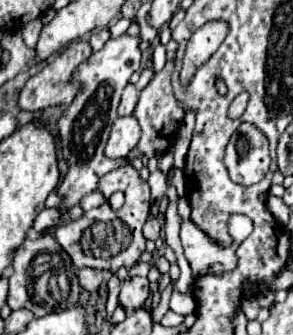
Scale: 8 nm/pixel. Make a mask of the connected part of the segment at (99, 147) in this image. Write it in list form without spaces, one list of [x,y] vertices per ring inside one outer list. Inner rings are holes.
[[[121,35],[117,39],[109,39],[103,49],[95,51],[85,63],[81,63],[75,71],[75,83],[81,85],[75,99],[65,107],[63,115],[57,121],[59,139],[61,139],[61,151],[63,159],[69,165],[67,175],[57,187],[57,193],[63,197],[61,205],[57,207],[61,221],[69,221],[71,207],[79,205],[85,195],[97,189],[97,183],[103,175],[109,171],[121,167],[127,163],[127,157],[123,159],[107,159],[105,157],[105,145],[111,133],[111,125],[117,119],[117,107],[123,87],[129,83],[129,77],[141,69],[141,49],[139,49],[139,37]]]

